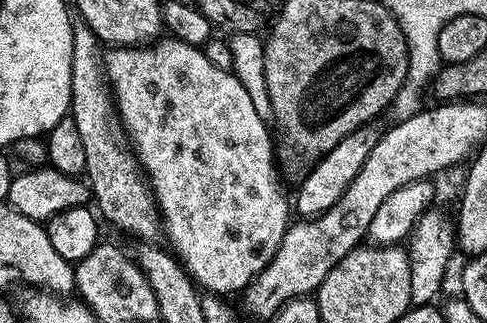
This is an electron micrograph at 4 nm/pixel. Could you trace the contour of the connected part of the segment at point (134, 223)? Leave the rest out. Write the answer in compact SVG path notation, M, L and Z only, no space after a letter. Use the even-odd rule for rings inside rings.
M75 20L73 26L69 116L74 118L80 139L84 143L84 177L88 182L93 204L103 218L106 216L116 228L139 237L139 242L157 242L157 237L163 232L162 219L142 167L126 139L118 110L114 107L114 94L110 92L110 82L106 79L104 46L85 21Z

